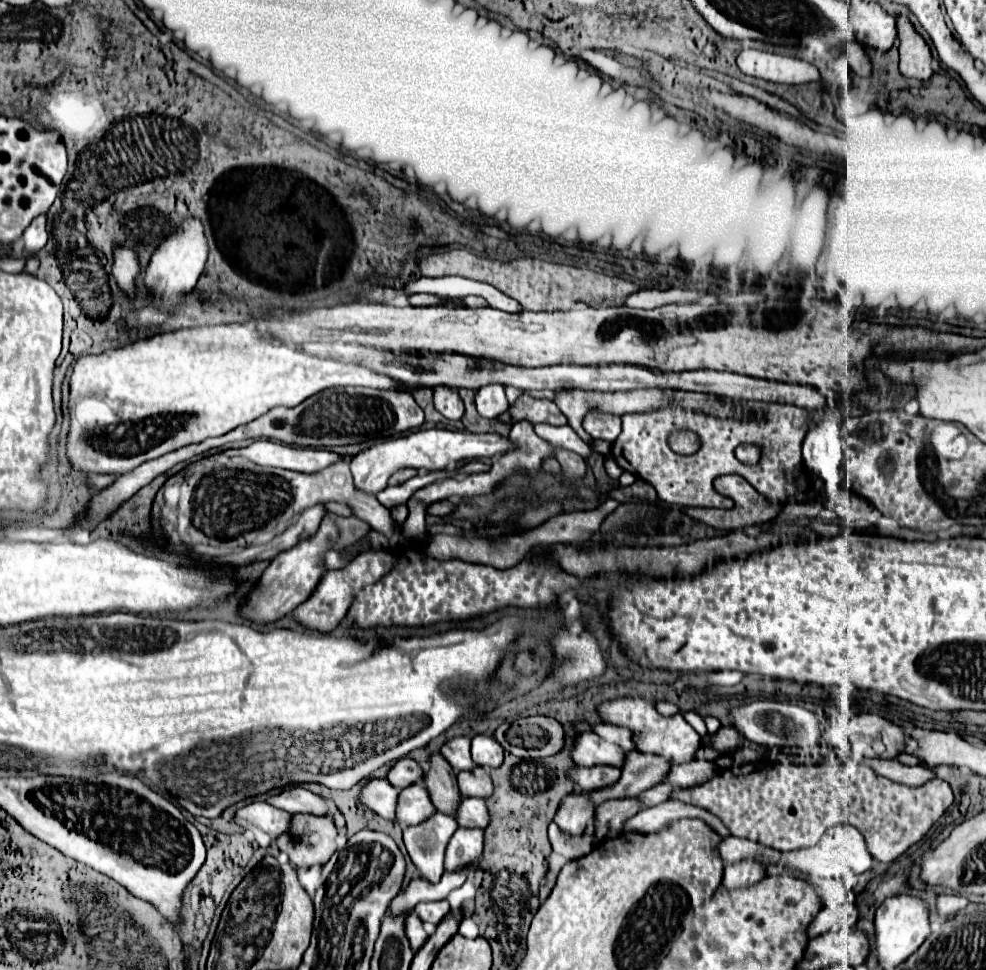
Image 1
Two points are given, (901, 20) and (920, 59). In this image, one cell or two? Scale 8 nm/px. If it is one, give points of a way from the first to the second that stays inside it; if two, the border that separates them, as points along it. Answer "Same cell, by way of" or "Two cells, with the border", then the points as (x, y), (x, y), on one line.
Same cell, by way of (912, 40)

